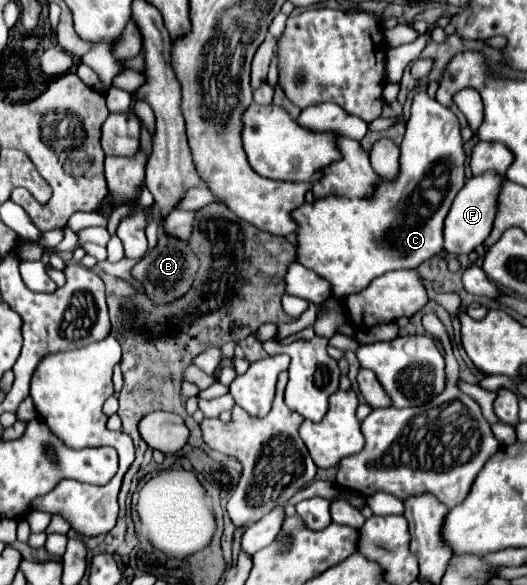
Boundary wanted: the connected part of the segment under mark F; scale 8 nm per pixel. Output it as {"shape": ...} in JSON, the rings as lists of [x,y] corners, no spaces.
{"shape":[[[483,173],[465,181],[465,187],[455,197],[451,211],[445,219],[445,251],[451,255],[469,255],[477,245],[483,245],[491,233],[493,217],[495,217],[495,197],[499,193],[499,185],[503,179],[495,173]]]}

